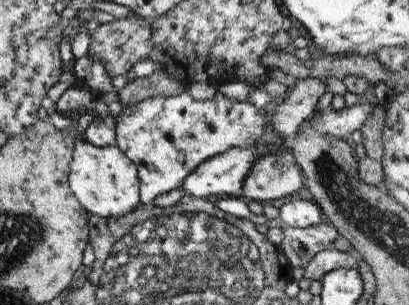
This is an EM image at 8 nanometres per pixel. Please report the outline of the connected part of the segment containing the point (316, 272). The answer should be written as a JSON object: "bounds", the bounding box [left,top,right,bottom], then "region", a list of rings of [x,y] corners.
{"bounds":[304,248,359,280],"region":[[[328,248],[318,251],[312,260],[304,267],[304,279],[321,280],[328,272],[348,268],[359,270],[356,257],[346,251],[340,251],[335,248]]]}

